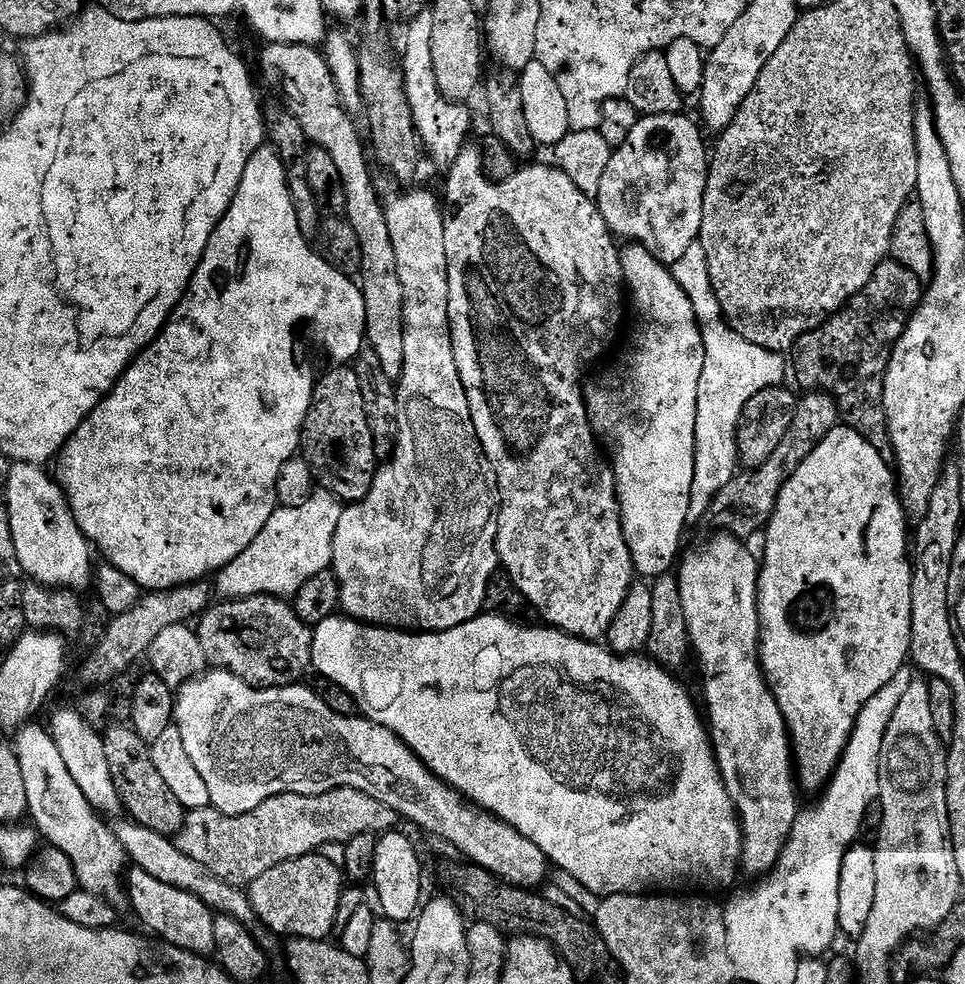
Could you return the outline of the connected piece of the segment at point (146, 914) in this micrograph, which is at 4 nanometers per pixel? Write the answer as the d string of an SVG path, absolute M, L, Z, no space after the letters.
M133 867L131 871L128 876L128 892L132 895L132 906L153 937L165 944L172 944L175 948L192 952L195 956L207 957L215 953L216 919L211 908L206 907L194 894L178 890L178 886L170 886L166 882L158 882L158 878L150 878L146 870Z

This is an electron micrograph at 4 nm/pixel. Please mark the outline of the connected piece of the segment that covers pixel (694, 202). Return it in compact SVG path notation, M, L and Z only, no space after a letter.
M626 138L626 142L613 151L610 166L606 166L606 174L602 174L602 186L598 186L598 194L594 197L613 237L642 245L660 263L669 266L678 262L686 250L700 239L702 202L708 185L708 172L700 172L700 184L696 184L696 172L692 172L688 164L684 164L684 168L672 168L672 156L680 156L680 148L676 148L676 144L668 144L668 140Z

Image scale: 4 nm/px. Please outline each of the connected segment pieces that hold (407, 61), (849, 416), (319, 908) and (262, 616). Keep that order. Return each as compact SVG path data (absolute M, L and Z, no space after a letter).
M424 9L408 22L404 54L400 61L401 75L404 77L404 90L407 101L410 102L411 114L419 141L430 152L434 163L449 167L460 153L472 120L468 107L461 103L450 101L438 90L437 78L434 75L434 58L431 53L431 32L434 31L433 12Z
M892 262L887 266L882 266L872 276L870 290L859 292L852 297L835 316L829 316L820 327L802 334L802 338L796 344L794 357L796 356L796 380L802 387L808 388L809 393L822 392L832 397L836 402L836 411L839 419L847 427L854 429L874 450L880 452L880 457L891 461L892 443L888 437L888 423L884 413L884 399L882 390L884 389L884 379L886 378L886 366L890 362L893 341L888 340L888 327L891 326L891 316L896 316L900 312L900 304L908 300L904 292L892 292L892 280L902 276L902 269L899 264Z
M313 854L266 870L263 883L248 885L246 893L255 919L264 923L270 931L277 932L283 938L328 940L336 928L338 898L345 886L341 869L319 854Z
M278 596L213 603L194 631L213 669L234 674L254 688L287 688L303 681L312 668L313 629L301 622L287 599Z

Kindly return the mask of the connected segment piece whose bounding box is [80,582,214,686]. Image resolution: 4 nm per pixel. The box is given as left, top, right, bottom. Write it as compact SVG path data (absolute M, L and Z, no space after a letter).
M207 583L184 584L170 592L150 592L141 595L132 609L120 615L113 615L108 621L104 637L96 644L96 649L88 656L80 676L88 686L104 686L107 680L120 676L136 659L147 657L150 642L166 630L166 626L178 626L195 621L213 603L214 592Z

